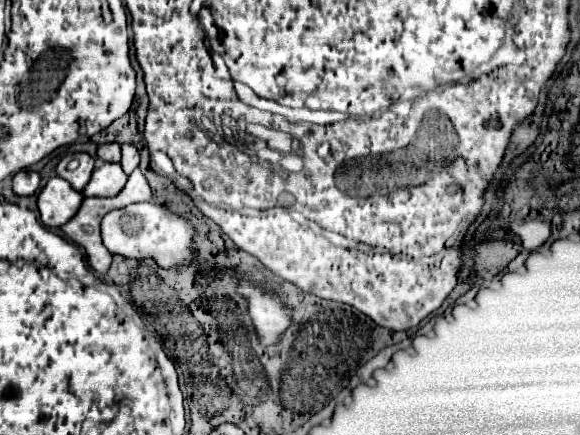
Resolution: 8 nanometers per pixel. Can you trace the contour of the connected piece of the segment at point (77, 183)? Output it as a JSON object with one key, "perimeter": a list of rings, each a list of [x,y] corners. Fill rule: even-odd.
{"perimeter":[[[87,153],[67,155],[65,159],[59,161],[59,165],[57,165],[57,175],[63,177],[63,179],[67,179],[75,191],[83,191],[85,185],[89,183],[89,179],[91,179],[93,161],[95,161],[95,159],[93,159],[91,155],[87,155]],[[71,159],[77,159],[77,161],[79,161],[79,167],[77,167],[75,171],[69,171],[69,169],[67,169],[67,163],[69,163]]]}

